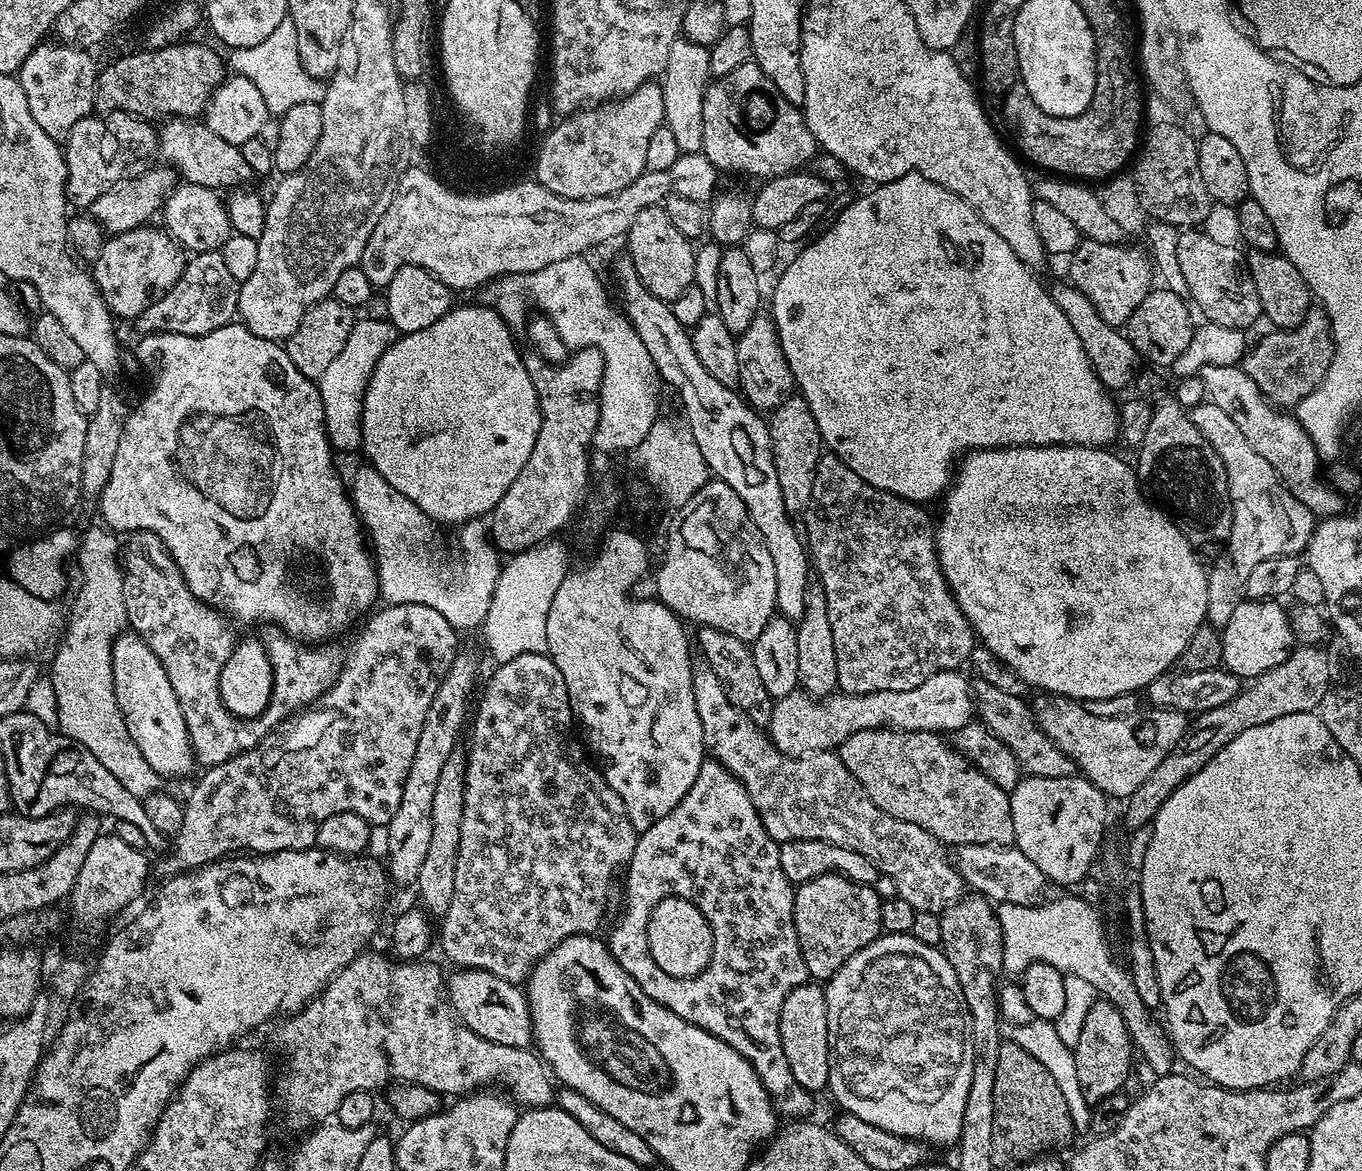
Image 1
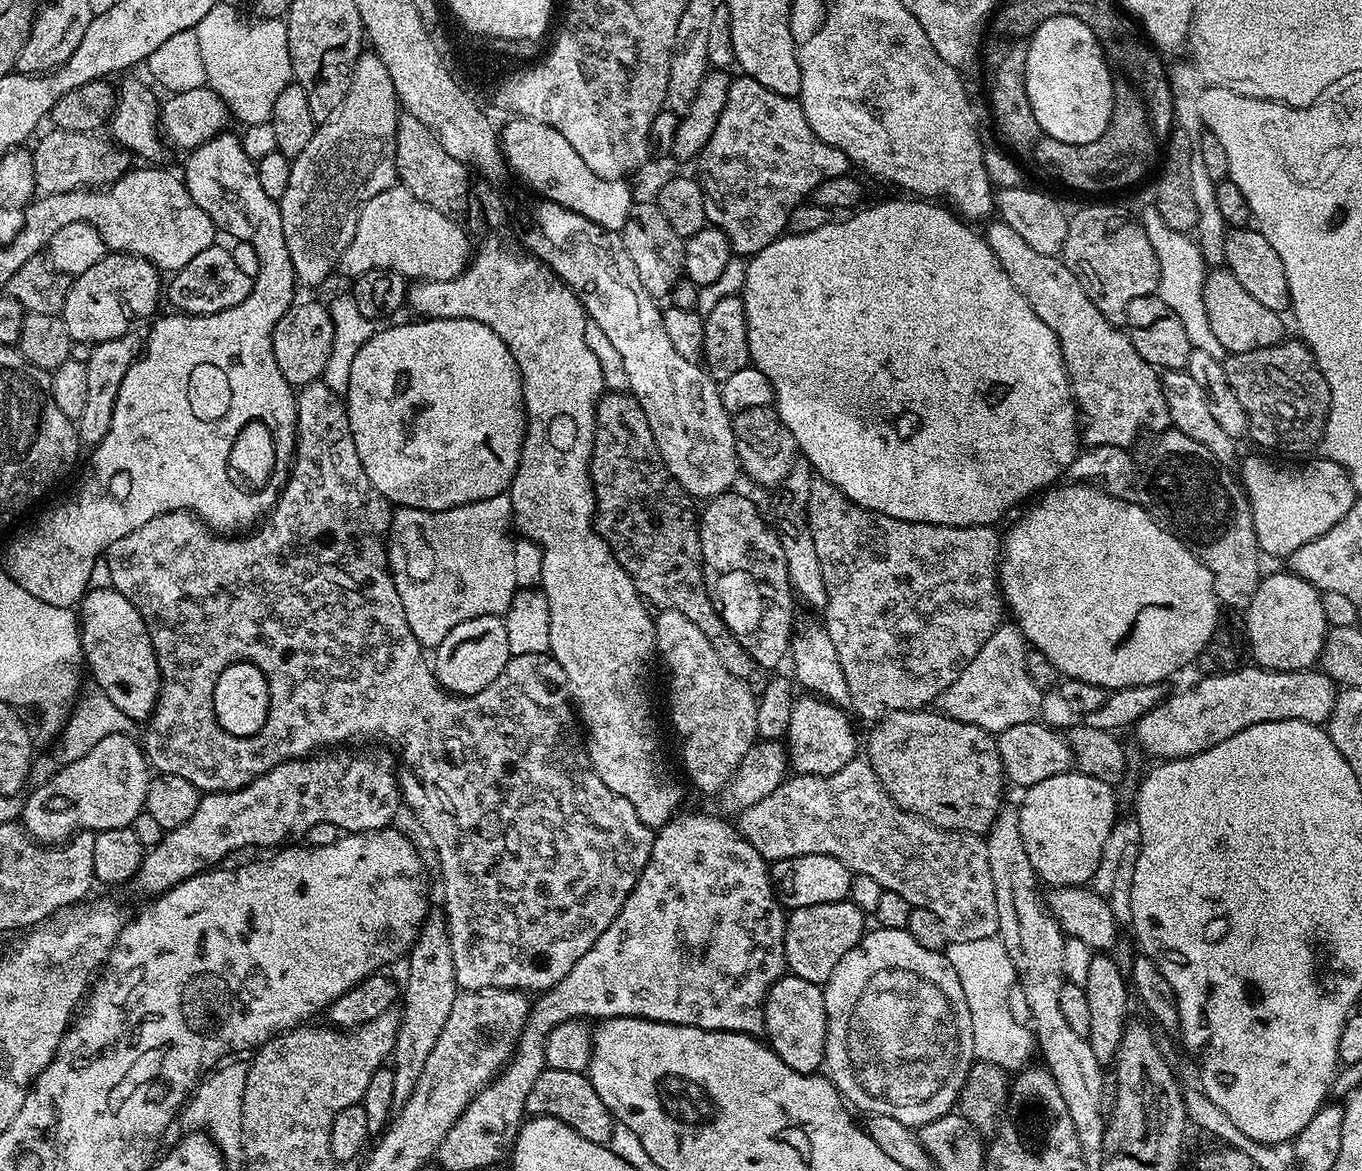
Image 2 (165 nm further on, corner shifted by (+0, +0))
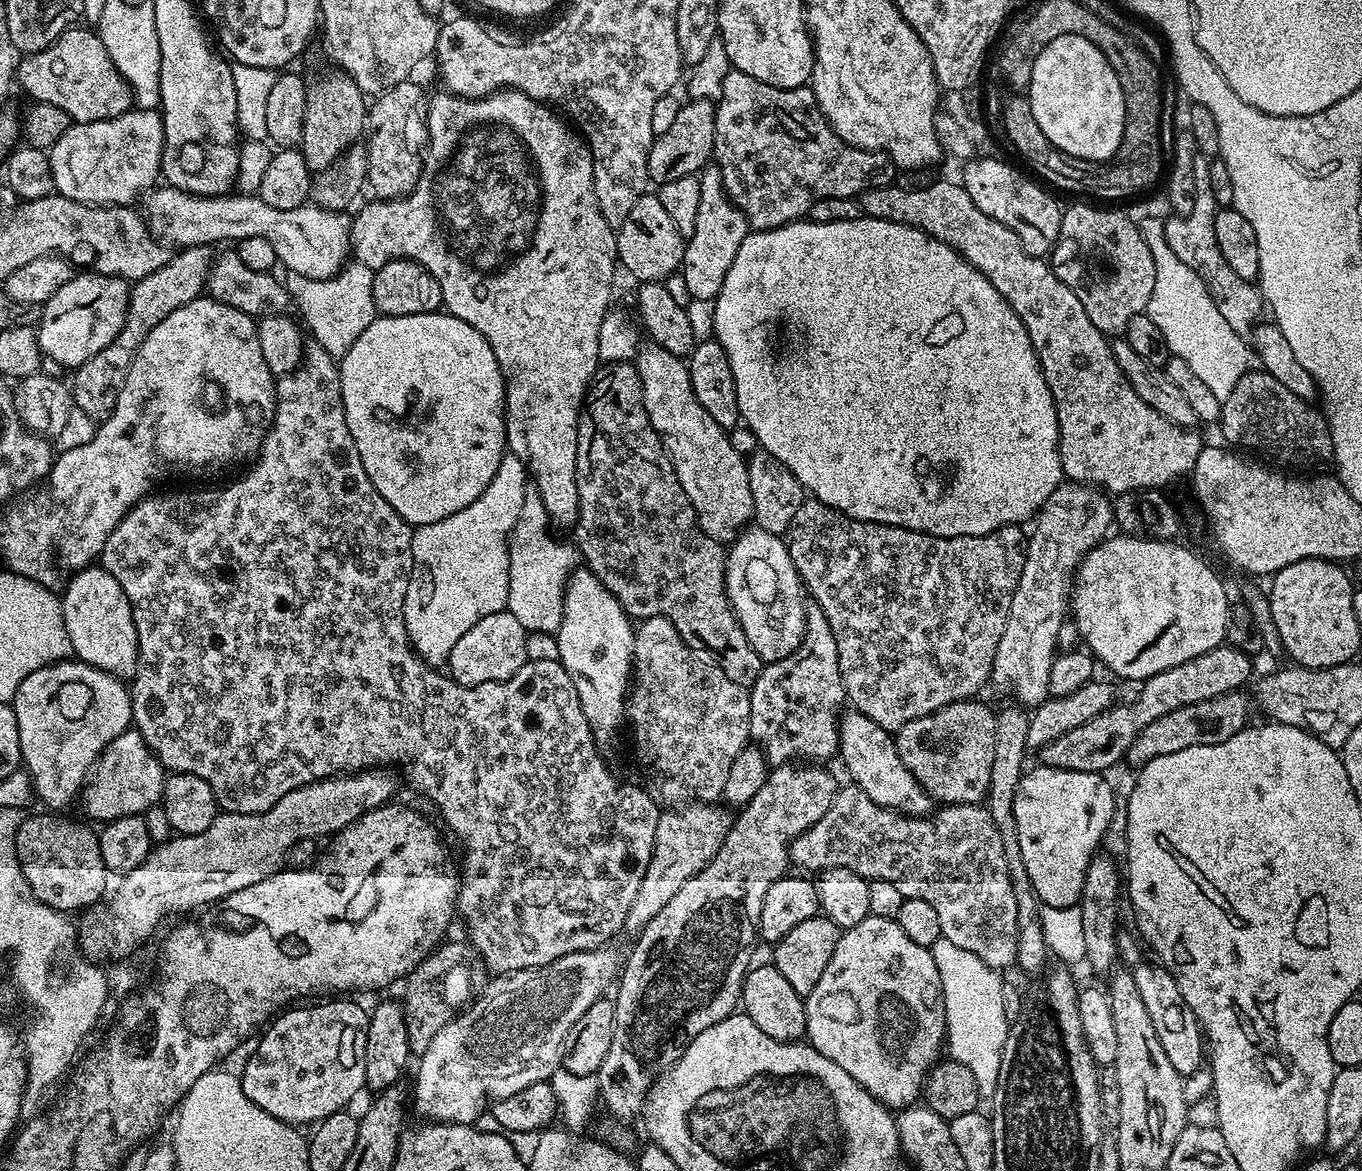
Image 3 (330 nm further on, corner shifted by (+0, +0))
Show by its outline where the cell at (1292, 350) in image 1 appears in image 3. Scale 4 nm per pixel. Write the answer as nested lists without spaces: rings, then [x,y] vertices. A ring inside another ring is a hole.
[[[1249,370],[1234,386],[1233,392],[1222,400],[1218,427],[1229,445],[1269,456],[1277,460],[1272,461],[1277,465],[1320,464],[1323,460],[1333,459],[1332,431],[1328,429],[1325,413],[1321,409],[1319,412],[1316,406],[1298,398],[1298,394],[1290,394],[1290,390],[1270,373]]]

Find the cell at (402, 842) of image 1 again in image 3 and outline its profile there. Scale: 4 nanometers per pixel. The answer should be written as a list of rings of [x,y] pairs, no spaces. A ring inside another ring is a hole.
[[[502,611],[498,614],[486,614],[482,622],[474,622],[458,643],[454,650],[450,650],[450,658],[446,665],[447,675],[451,676],[458,684],[478,686],[482,682],[494,682],[495,680],[508,680],[522,666],[529,661],[526,654],[526,638],[529,633],[525,632],[522,622],[514,618],[514,614]]]

